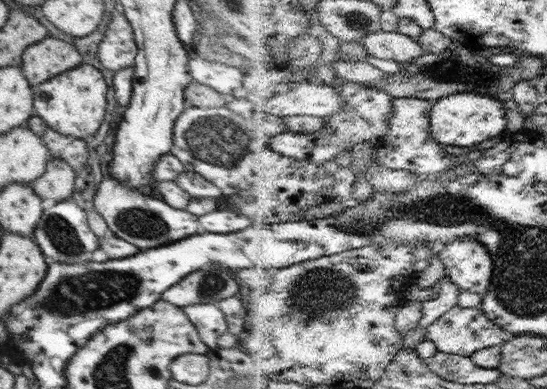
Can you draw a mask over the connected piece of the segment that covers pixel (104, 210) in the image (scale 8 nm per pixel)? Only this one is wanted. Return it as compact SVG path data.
M110 178L99 184L93 205L115 237L140 247L140 250L168 245L184 237L191 237L194 233L202 233L198 216L194 217L186 210L174 209L157 198L149 190L125 187Z

